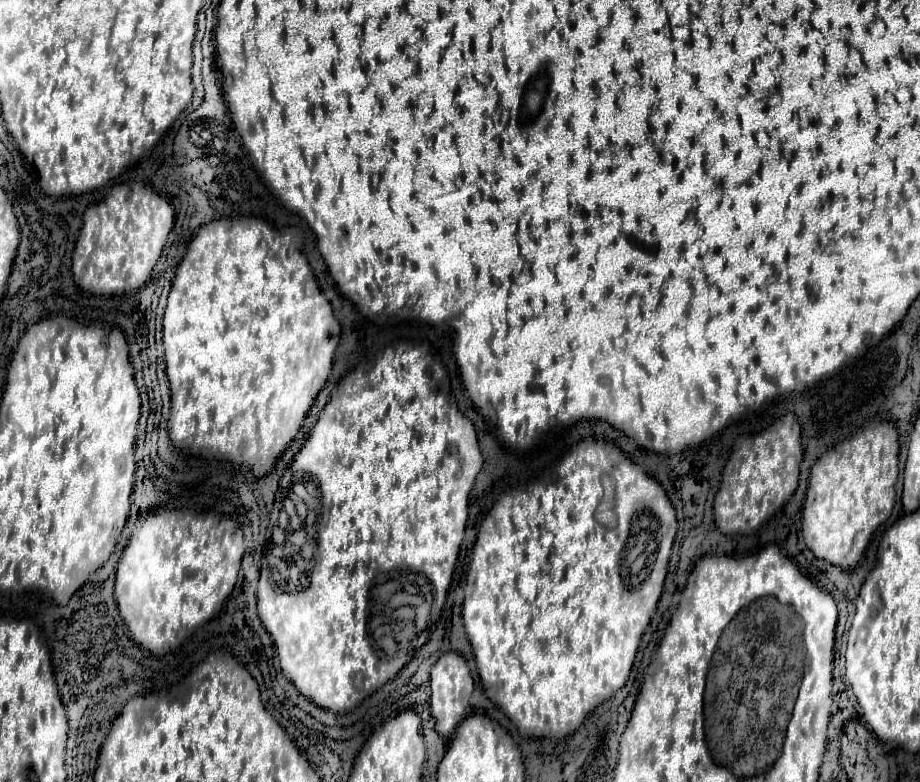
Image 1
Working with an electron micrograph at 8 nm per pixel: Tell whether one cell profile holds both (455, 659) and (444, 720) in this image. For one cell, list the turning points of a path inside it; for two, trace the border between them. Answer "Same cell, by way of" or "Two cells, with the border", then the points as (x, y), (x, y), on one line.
Same cell, by way of (440, 666), (447, 712)

